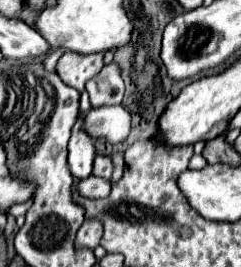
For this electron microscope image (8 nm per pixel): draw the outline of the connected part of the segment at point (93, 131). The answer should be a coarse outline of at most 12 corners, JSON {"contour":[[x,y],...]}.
{"contour":[[117,107],[85,113],[85,131],[109,143],[131,133],[131,115]]}

